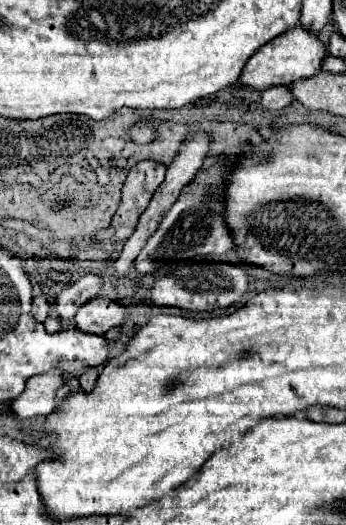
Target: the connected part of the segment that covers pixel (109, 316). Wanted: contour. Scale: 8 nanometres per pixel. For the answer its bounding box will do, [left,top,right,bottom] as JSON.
[74,297,130,335]

